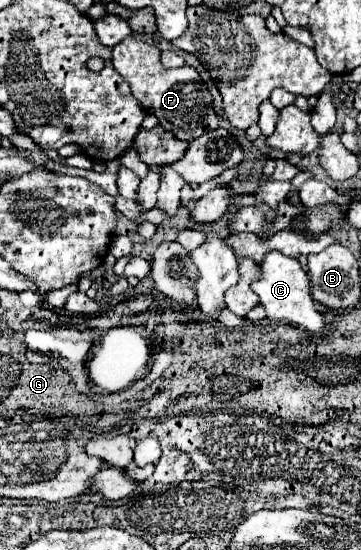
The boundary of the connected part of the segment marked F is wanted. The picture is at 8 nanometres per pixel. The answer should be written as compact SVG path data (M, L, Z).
M132 36L112 48L112 64L116 72L124 80L128 80L134 98L144 106L144 110L154 114L160 126L172 132L176 138L192 142L198 136L218 128L218 116L212 108L212 96L194 68L182 66L166 70L160 64L160 50L154 44L140 42Z

